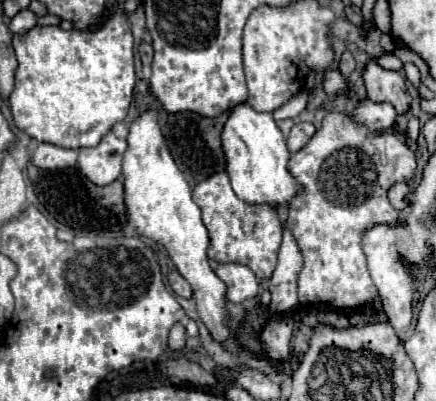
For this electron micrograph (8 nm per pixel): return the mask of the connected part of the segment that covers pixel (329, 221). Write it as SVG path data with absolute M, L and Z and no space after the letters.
M328 112L312 140L290 156L288 170L300 184L300 192L290 202L288 226L304 254L304 268L298 276L298 297L303 304L317 305L320 302L336 310L357 310L371 304L376 296L376 286L366 270L366 258L360 248L360 234L372 224L398 220L398 210L392 208L386 192L394 182L406 182L414 176L416 156L404 140L396 138L396 134L382 134L382 150L376 148L374 140L376 134L352 116Z

